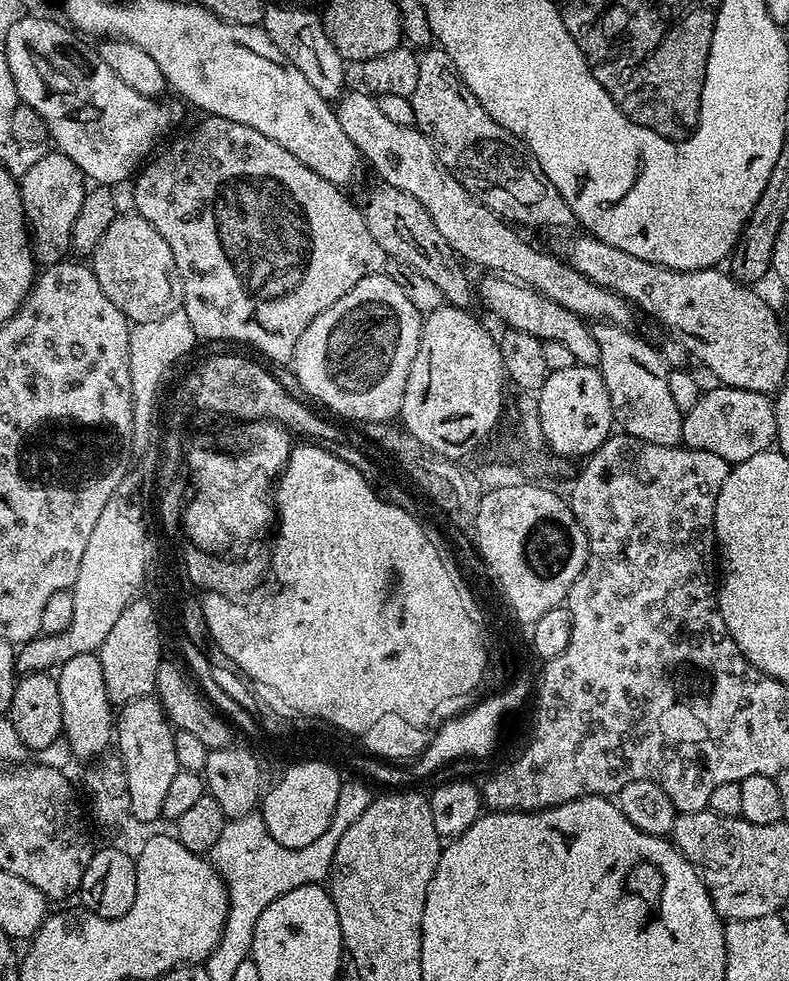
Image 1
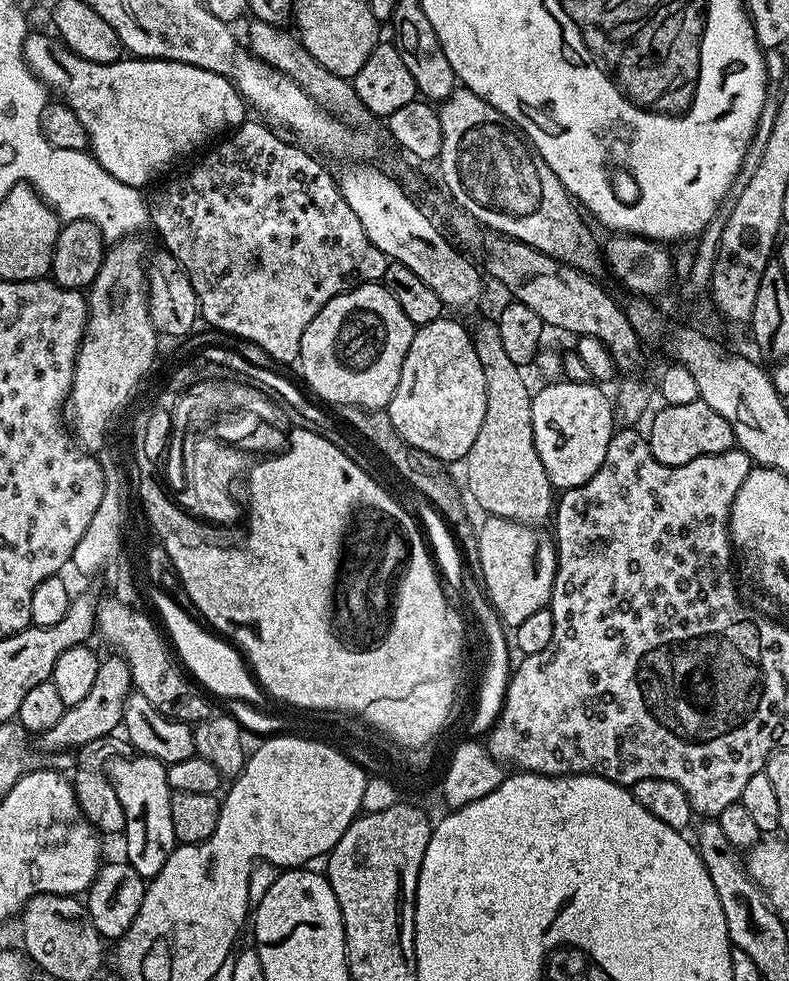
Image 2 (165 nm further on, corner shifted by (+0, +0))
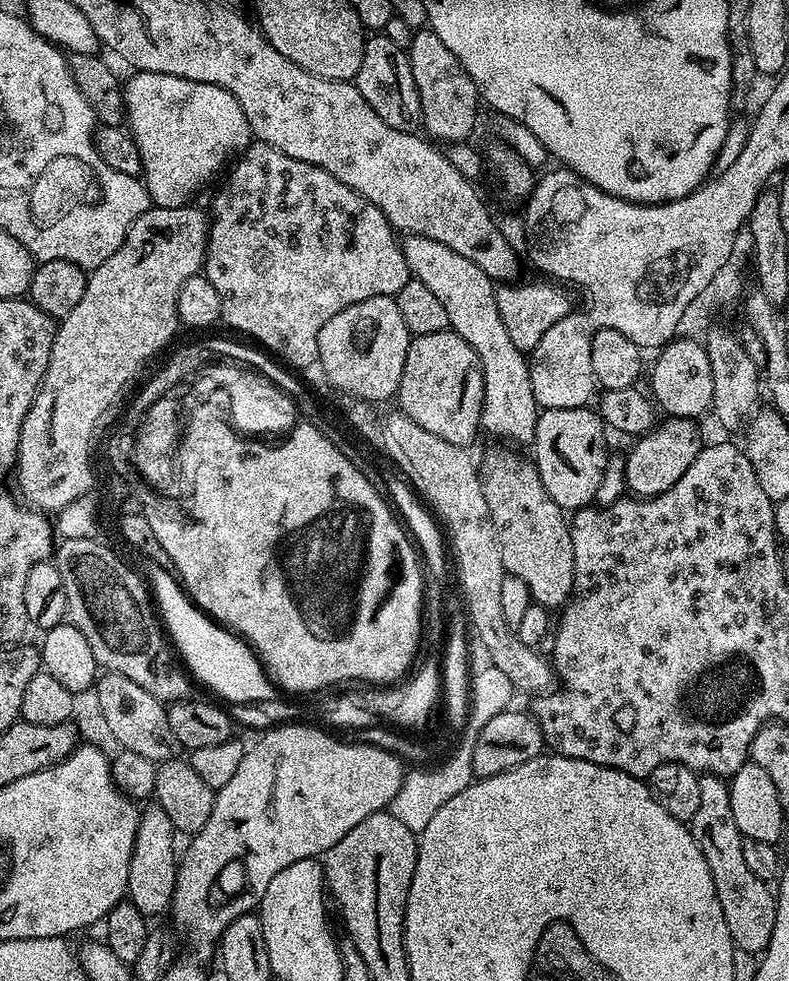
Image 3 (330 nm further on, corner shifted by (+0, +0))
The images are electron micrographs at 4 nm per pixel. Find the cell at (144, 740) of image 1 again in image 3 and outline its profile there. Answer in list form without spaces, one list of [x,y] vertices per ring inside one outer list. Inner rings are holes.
[[[152,802],[140,813],[138,830],[134,838],[134,850],[130,862],[130,878],[128,879],[127,899],[145,918],[153,918],[159,912],[167,913],[172,903],[174,886],[176,885],[176,869],[178,867],[178,848],[176,852],[176,827],[166,818],[166,810]]]

